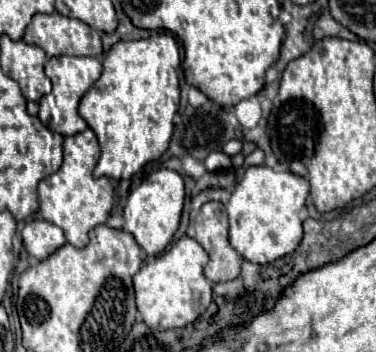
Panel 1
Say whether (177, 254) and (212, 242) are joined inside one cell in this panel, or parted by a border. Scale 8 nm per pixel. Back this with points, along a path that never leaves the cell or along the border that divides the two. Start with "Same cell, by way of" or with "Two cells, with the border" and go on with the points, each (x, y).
Two cells, with the border (193, 235), (193, 238), (202, 245), (204, 251), (209, 255), (204, 275), (213, 284)

